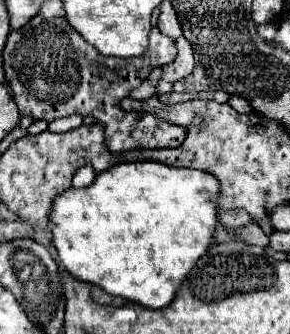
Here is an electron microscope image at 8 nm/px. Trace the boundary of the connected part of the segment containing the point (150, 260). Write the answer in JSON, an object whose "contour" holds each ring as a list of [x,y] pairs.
{"contour":[[[120,162],[104,170],[86,188],[70,188],[54,198],[52,246],[64,270],[80,282],[100,286],[112,296],[142,304],[146,308],[164,308],[174,298],[194,262],[212,242],[218,200],[218,182],[212,174],[192,168],[172,168],[160,162]]]}

